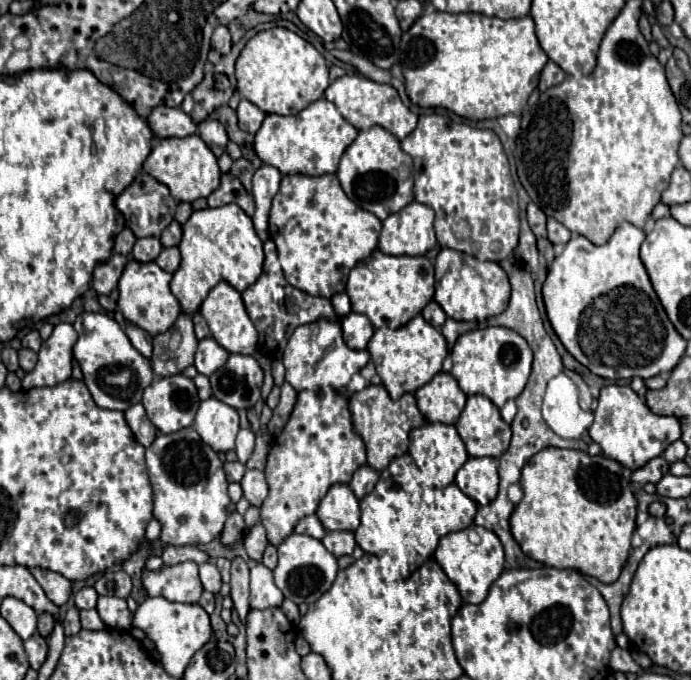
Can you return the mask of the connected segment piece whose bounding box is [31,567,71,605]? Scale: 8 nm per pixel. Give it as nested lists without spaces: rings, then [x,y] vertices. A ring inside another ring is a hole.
[[[33,567],[31,573],[35,573],[35,579],[43,587],[43,591],[47,593],[49,601],[53,601],[55,605],[67,603],[67,599],[71,595],[71,581],[69,579],[65,579],[63,575],[55,573],[55,571],[43,569],[43,567]]]

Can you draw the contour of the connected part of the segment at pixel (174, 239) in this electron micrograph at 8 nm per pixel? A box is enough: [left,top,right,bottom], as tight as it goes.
[161,221,181,247]

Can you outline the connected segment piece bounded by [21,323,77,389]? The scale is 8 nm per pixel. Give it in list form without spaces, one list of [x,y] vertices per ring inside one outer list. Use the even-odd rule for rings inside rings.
[[[59,323],[55,325],[51,337],[43,341],[39,349],[37,365],[31,373],[23,377],[23,389],[31,387],[53,387],[71,377],[71,361],[73,361],[73,345],[77,341],[77,333],[73,325]]]

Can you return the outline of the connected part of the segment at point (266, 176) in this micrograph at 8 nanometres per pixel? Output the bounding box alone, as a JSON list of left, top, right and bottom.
[253,165,281,241]

